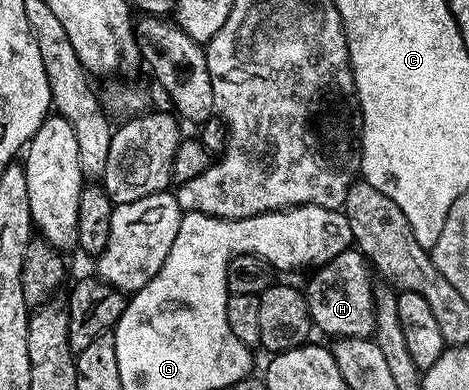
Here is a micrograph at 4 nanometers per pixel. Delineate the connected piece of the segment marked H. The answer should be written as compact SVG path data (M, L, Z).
M357 249L345 251L332 257L332 261L317 268L311 275L314 276L311 277L310 284L304 287L311 324L317 330L319 327L326 335L334 335L335 340L371 338L376 327L376 279L365 255Z

